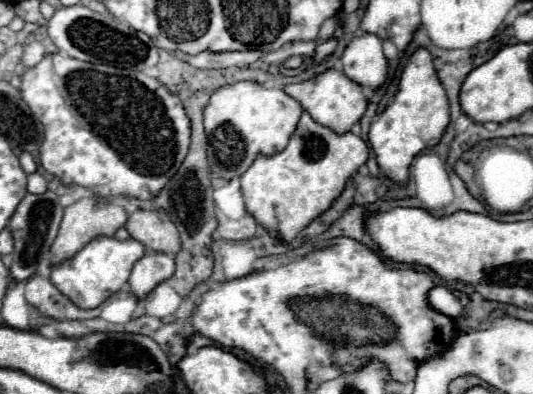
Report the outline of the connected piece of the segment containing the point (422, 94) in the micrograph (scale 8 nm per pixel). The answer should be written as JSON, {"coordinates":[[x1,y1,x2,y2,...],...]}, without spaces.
{"coordinates":[[418,49,402,71,400,87,394,101,370,125,368,141,376,153,380,171,396,185,406,187,414,155,418,155,418,151,424,151,426,147,436,147,442,135,446,133,448,125,450,125,450,111,448,111,446,91,442,89,436,77,430,53]]}

